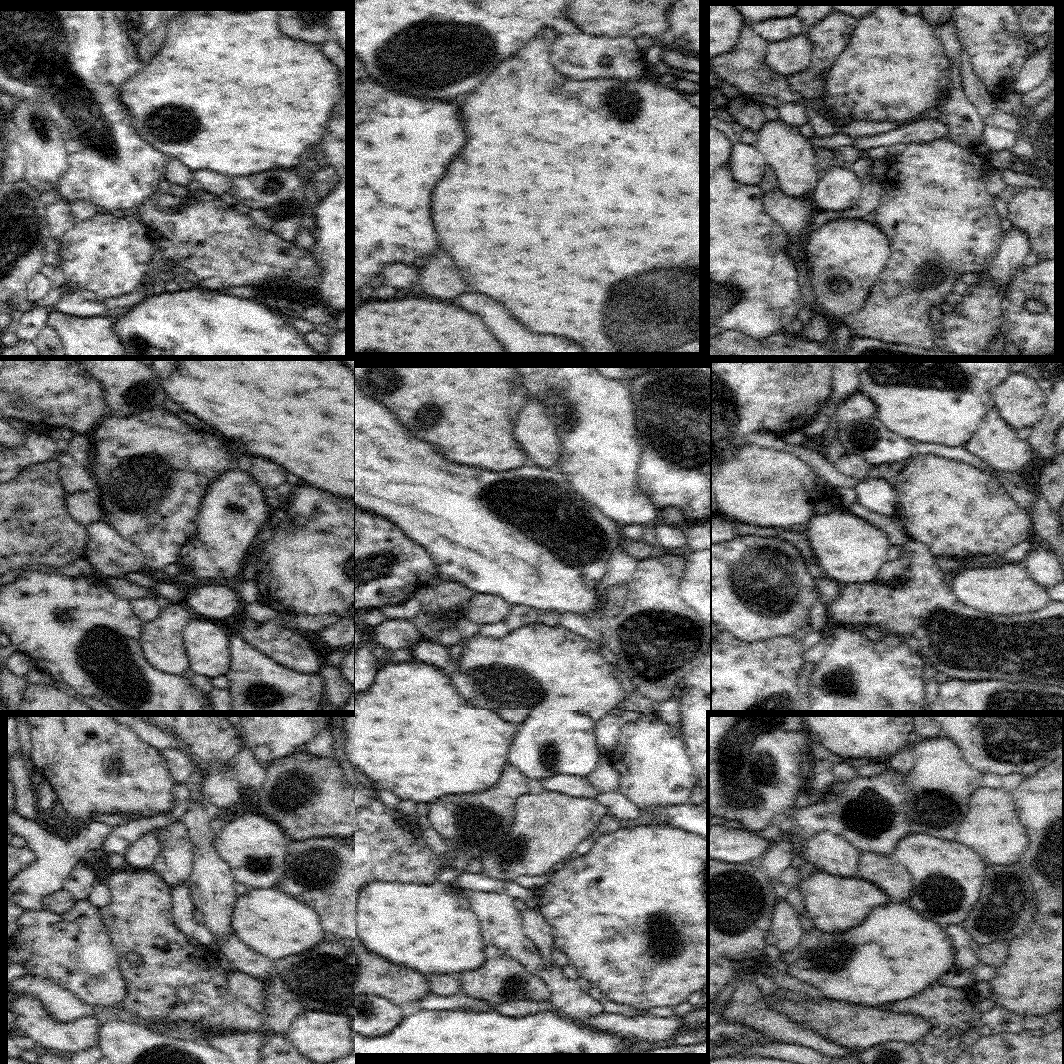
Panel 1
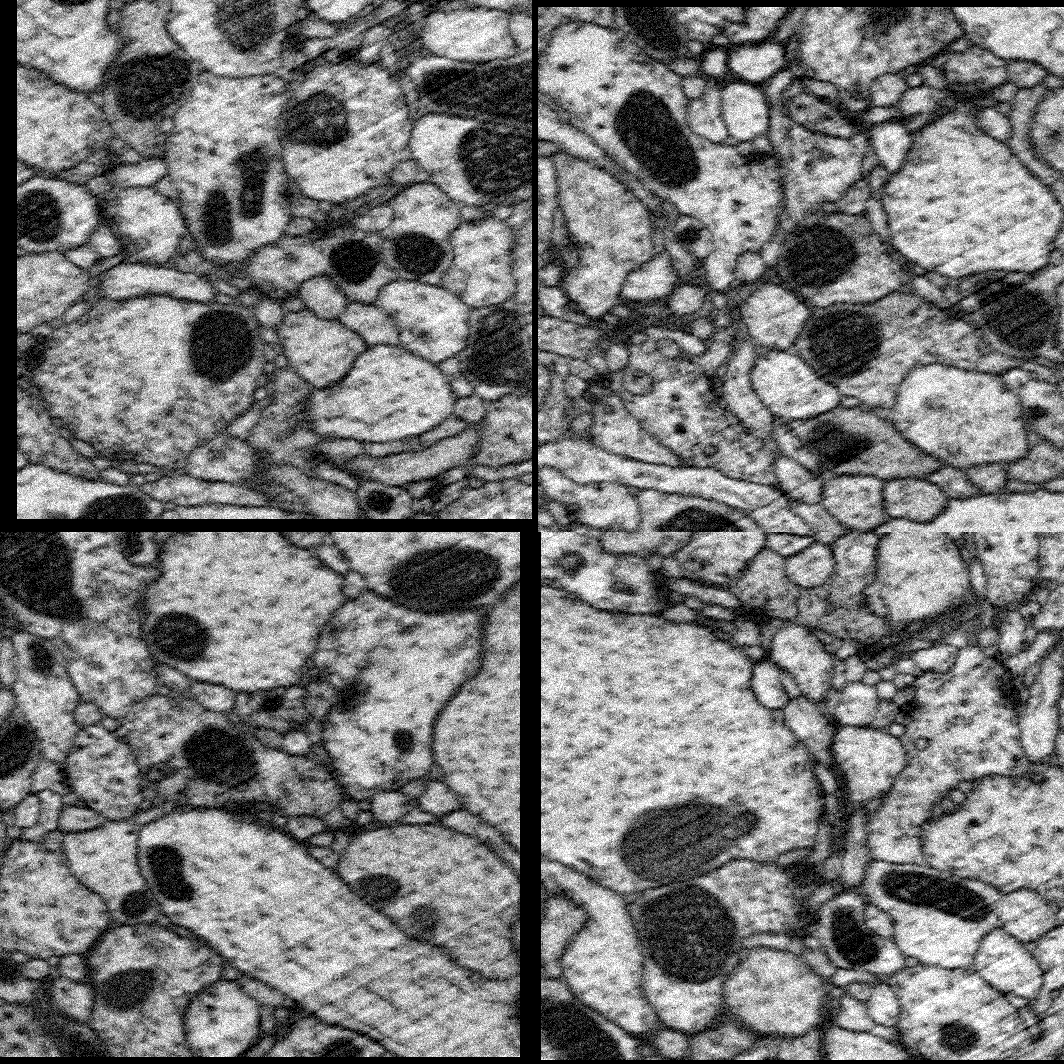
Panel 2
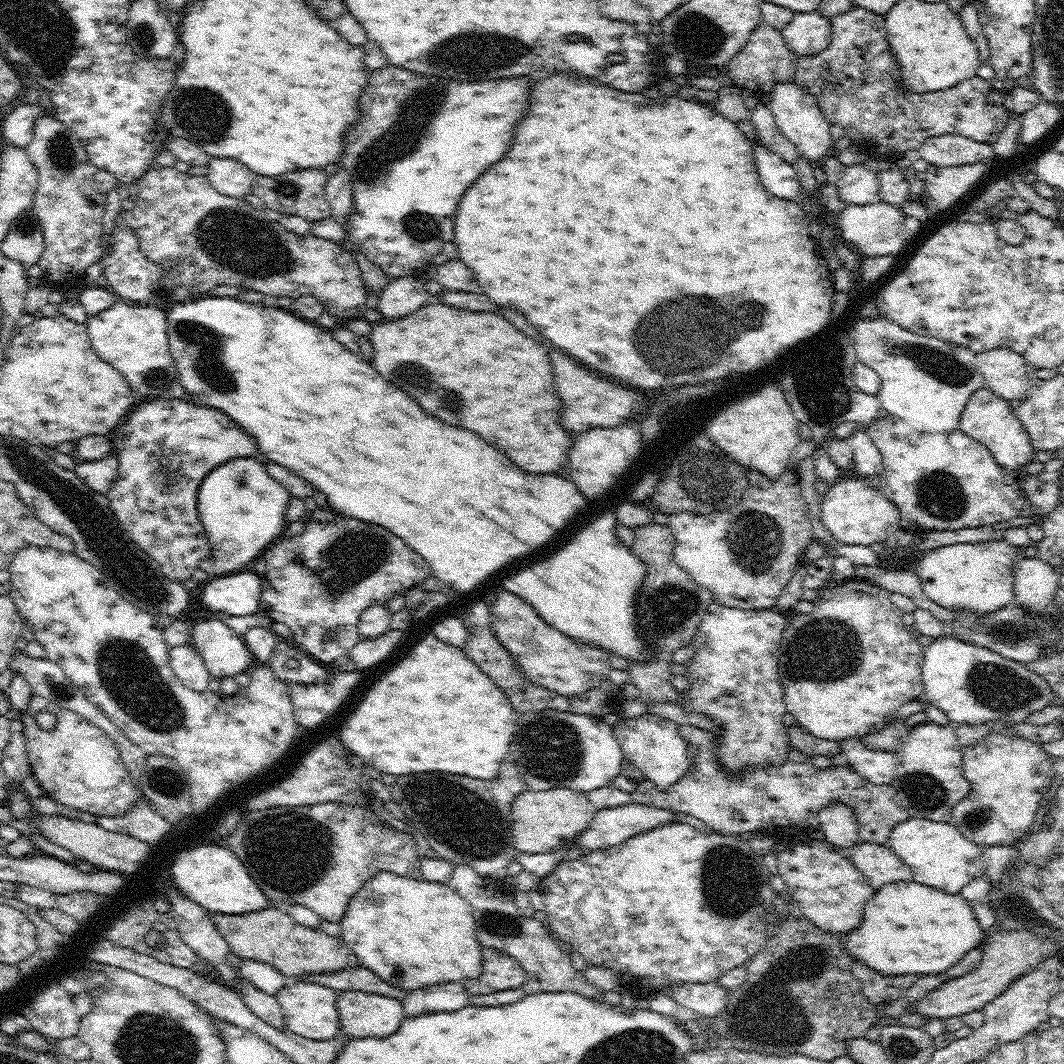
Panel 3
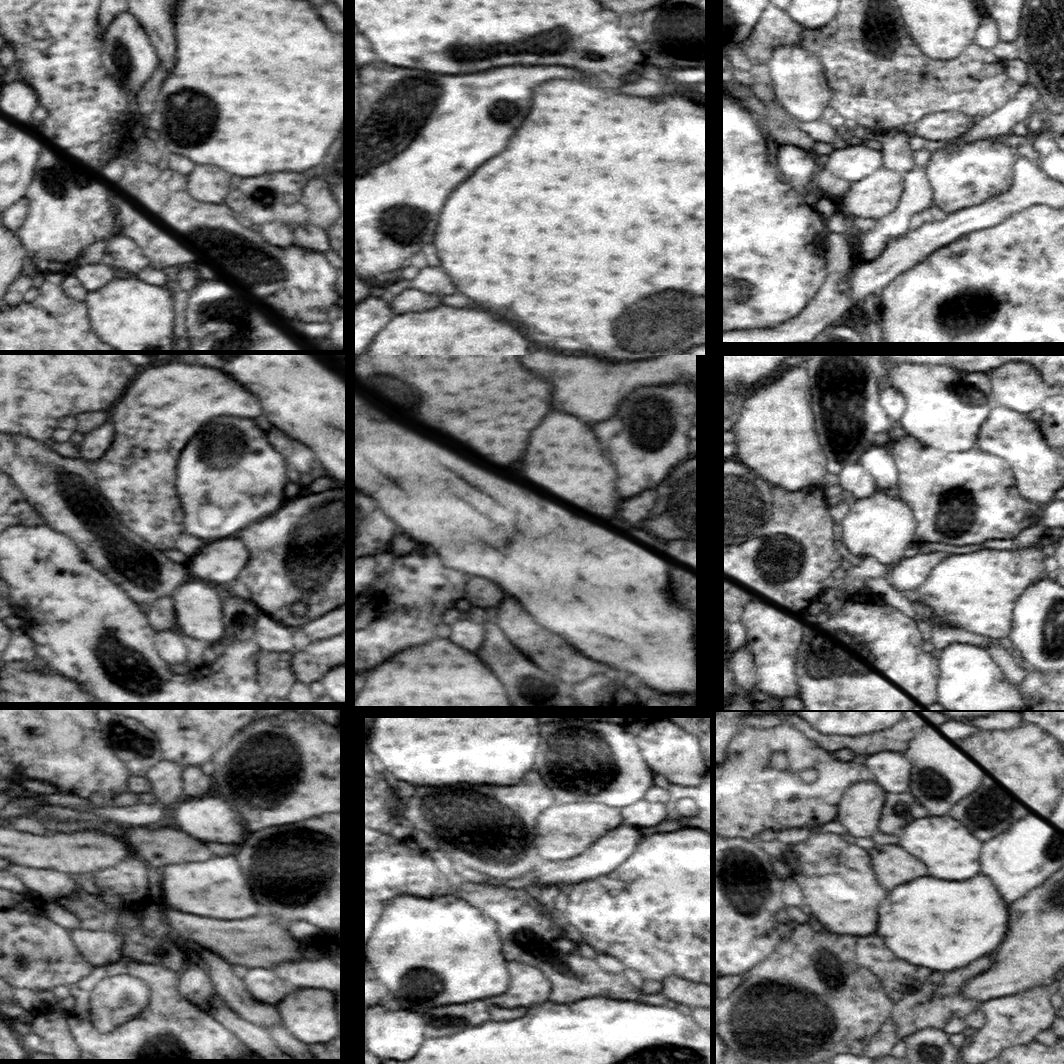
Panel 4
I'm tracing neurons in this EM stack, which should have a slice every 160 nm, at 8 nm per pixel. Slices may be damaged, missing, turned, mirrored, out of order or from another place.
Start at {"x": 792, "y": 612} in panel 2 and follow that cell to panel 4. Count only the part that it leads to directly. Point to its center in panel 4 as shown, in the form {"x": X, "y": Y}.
{"x": 775, "y": 28}

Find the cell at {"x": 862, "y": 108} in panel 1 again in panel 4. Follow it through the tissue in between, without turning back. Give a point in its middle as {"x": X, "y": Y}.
{"x": 939, "y": 9}

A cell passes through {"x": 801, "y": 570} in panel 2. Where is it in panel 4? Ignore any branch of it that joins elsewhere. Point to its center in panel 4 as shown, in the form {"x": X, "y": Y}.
{"x": 812, "y": 9}

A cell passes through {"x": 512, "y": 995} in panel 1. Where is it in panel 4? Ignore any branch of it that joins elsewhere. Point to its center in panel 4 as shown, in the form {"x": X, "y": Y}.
{"x": 527, "y": 987}

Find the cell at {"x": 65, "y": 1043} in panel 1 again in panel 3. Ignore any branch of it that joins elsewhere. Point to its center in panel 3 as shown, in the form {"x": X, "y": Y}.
{"x": 51, "y": 1011}

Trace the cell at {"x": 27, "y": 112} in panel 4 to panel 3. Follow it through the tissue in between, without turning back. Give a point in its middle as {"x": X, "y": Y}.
{"x": 18, "y": 128}

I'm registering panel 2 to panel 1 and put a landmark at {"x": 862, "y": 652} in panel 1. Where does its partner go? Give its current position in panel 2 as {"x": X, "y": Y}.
{"x": 343, "y": 98}

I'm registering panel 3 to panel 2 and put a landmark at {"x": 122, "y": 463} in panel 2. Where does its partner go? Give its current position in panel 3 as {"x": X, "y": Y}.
{"x": 632, "y": 1001}

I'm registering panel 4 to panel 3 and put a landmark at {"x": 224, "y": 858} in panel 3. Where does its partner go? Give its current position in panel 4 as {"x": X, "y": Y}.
{"x": 231, "y": 873}

